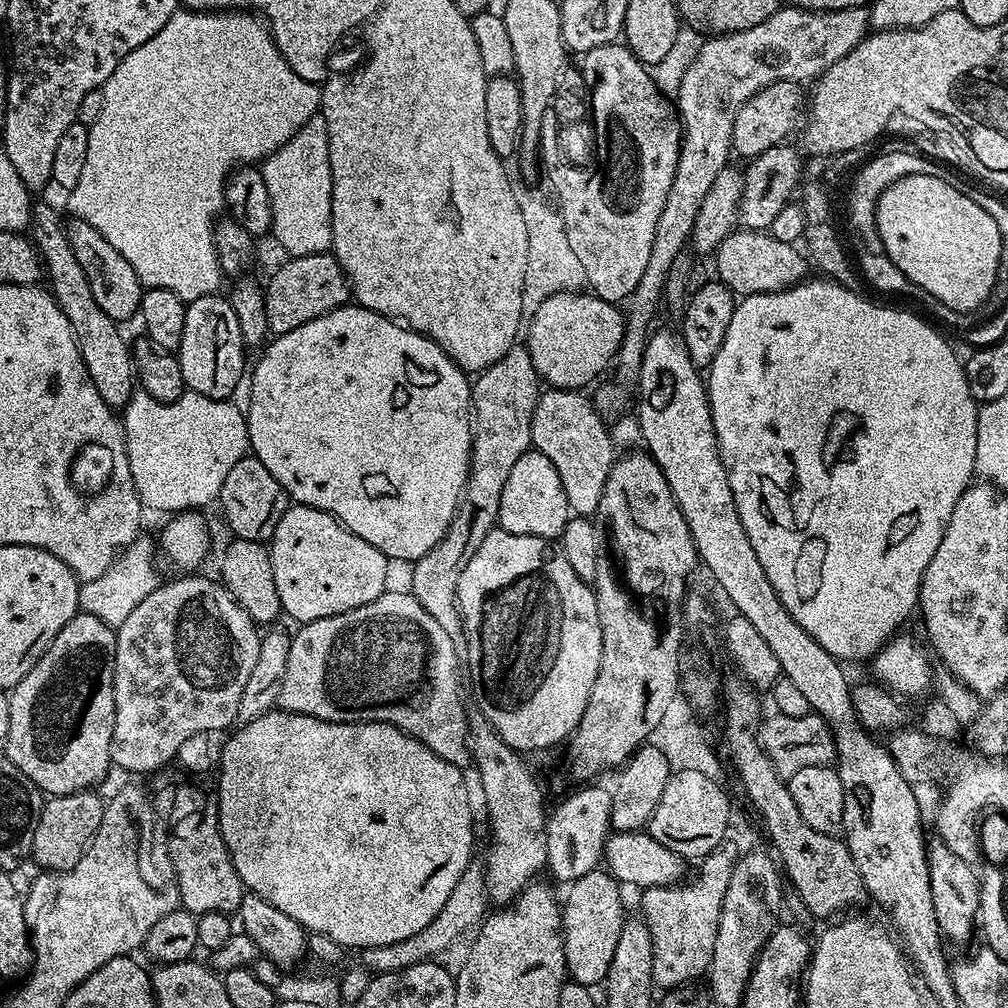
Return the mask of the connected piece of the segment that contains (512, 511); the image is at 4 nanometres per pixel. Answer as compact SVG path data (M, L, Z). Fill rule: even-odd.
M529 450L514 462L510 475L506 478L506 486L502 486L500 509L498 510L499 527L510 534L530 534L534 538L542 538L553 542L559 541L560 535L570 519L570 509L562 480L554 463L546 455Z

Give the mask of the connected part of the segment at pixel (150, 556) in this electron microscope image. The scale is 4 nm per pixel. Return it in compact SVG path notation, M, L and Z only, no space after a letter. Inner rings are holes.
M146 536L137 537L134 543L120 553L119 559L111 564L110 570L102 574L102 578L81 583L78 594L79 611L94 614L94 618L102 618L102 622L106 622L113 630L119 628L122 622L126 622L126 618L130 618L130 613L146 599L146 594L158 587L154 558L156 559L155 543L151 543Z

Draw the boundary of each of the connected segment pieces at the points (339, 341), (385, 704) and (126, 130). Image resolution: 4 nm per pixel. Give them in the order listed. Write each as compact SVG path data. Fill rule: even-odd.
M349 302L343 308L330 310L298 326L298 330L279 333L263 352L264 357L257 362L256 369L253 372L251 369L250 372L252 389L248 392L248 408L246 407L248 443L251 455L256 456L258 462L262 462L262 466L266 466L270 474L274 474L274 478L278 478L282 490L286 490L289 501L329 512L345 528L358 534L362 542L370 542L370 546L374 546L374 550L388 557L389 561L415 562L430 550L434 550L434 546L442 542L456 513L456 507L464 497L464 487L468 481L472 461L474 417L469 373L462 371L448 357L446 350L442 350L442 346L438 346L430 338L413 332L403 324L390 320L374 310L362 308L355 302Z
M386 590L378 598L374 598L374 602L366 602L366 606L358 606L358 610L346 610L342 614L334 614L330 618L318 618L311 620L309 624L303 625L299 630L300 633L295 633L292 636L292 645L290 646L290 658L286 658L286 678L282 678L282 690L280 691L280 699L278 701L279 707L286 712L297 712L298 714L306 714L314 718L322 718L330 722L338 722L339 724L361 724L362 722L382 722L394 726L398 730L402 730L407 736L413 736L415 740L421 740L426 746L430 746L430 750L434 750L434 754L438 754L438 758L446 758L446 762L455 764L457 766L464 766L469 763L470 751L468 748L468 708L464 704L464 696L460 693L460 672L462 676L462 660L458 657L458 650L454 646L452 639L446 630L442 630L442 626L438 626L438 622L434 622L434 618L430 618L430 614L426 614L426 610L422 610L422 606L412 597L411 591L404 590L404 592L392 592L393 590Z
M178 10L138 50L130 50L122 62L110 74L110 78L104 84L100 100L100 113L96 121L91 121L88 133L90 134L90 147L86 149L86 166L82 170L82 178L78 178L78 186L74 186L68 193L68 208L71 215L78 220L85 220L134 270L140 268L144 272L144 264L140 264L140 244L156 244L156 240L211 240L214 242L213 228L218 217L225 211L224 184L228 180L228 173L233 168L240 166L252 166L263 161L271 152L277 152L283 144L291 138L298 129L305 124L311 116L320 112L321 85L306 82L306 78L298 78L294 70L290 70L290 62L282 58L278 46L272 40L272 34L268 25L259 15L248 10L209 10L206 12L194 12L191 10Z

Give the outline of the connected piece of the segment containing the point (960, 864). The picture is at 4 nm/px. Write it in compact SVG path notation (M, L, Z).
M939 838L931 839L926 846L927 870L930 875L930 892L934 903L935 917L941 935L949 942L966 943L976 931L980 909L982 885L975 871L977 869L943 844Z

